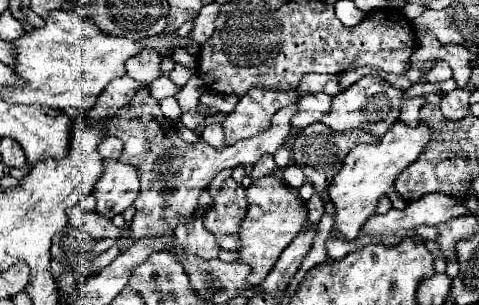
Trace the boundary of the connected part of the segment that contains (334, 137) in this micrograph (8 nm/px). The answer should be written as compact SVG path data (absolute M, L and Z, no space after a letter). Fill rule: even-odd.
M320 122L316 124L310 124L304 128L304 132L294 140L292 144L292 160L298 168L302 168L304 176L312 182L314 186L314 192L322 192L324 188L330 186L332 178L336 176L336 170L340 170L346 154L352 150L352 146L362 143L372 143L378 141L379 138L370 134L370 132L364 132L360 128L354 128L354 130L344 130L344 132L336 132Z

